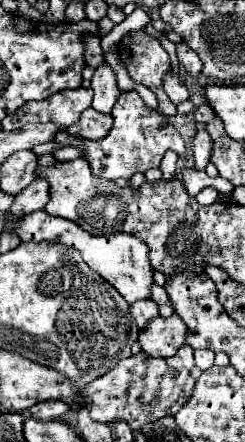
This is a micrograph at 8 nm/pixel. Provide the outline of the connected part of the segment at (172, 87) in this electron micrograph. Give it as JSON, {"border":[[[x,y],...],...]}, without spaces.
{"border":[[[173,72],[165,78],[165,92],[167,92],[167,96],[171,98],[173,104],[181,104],[189,98],[189,90],[177,80],[177,76]]]}

